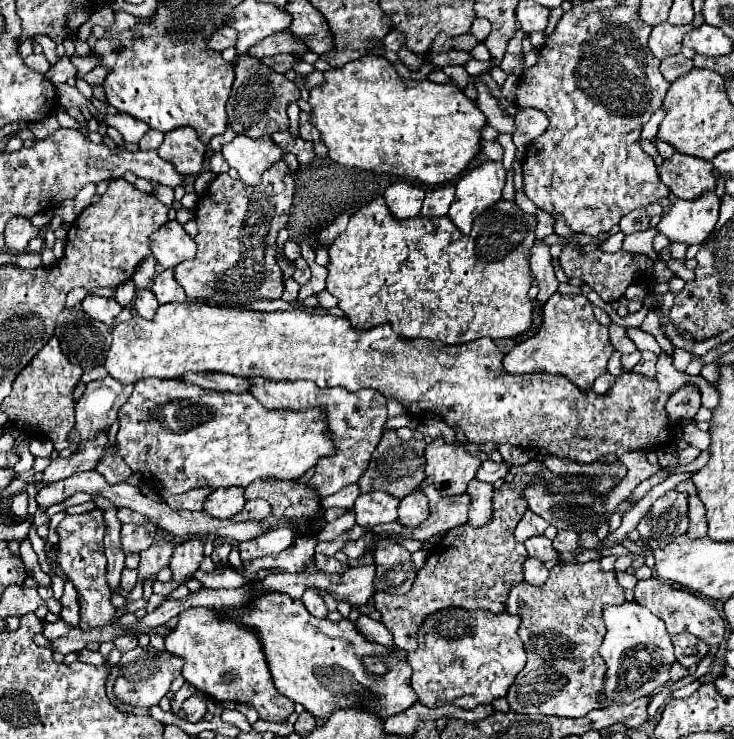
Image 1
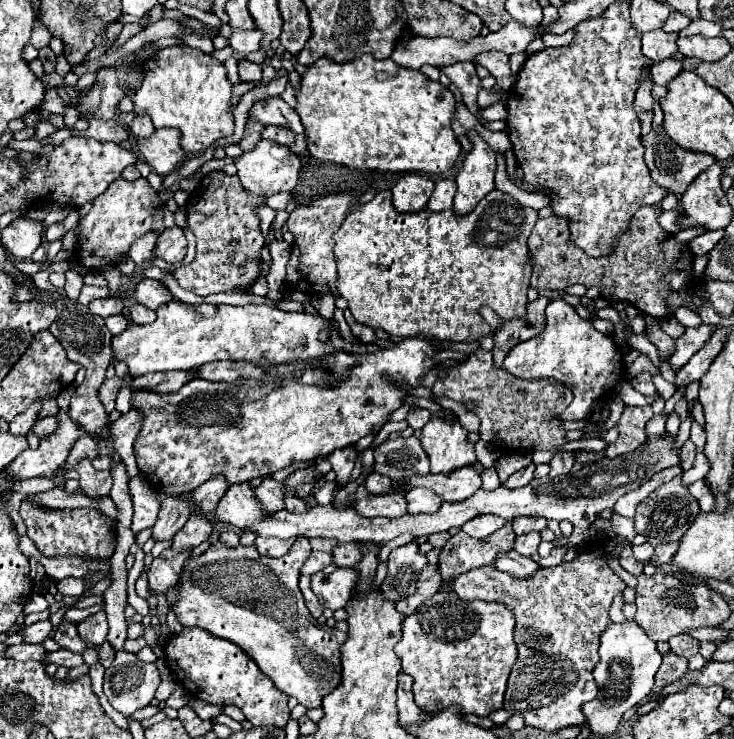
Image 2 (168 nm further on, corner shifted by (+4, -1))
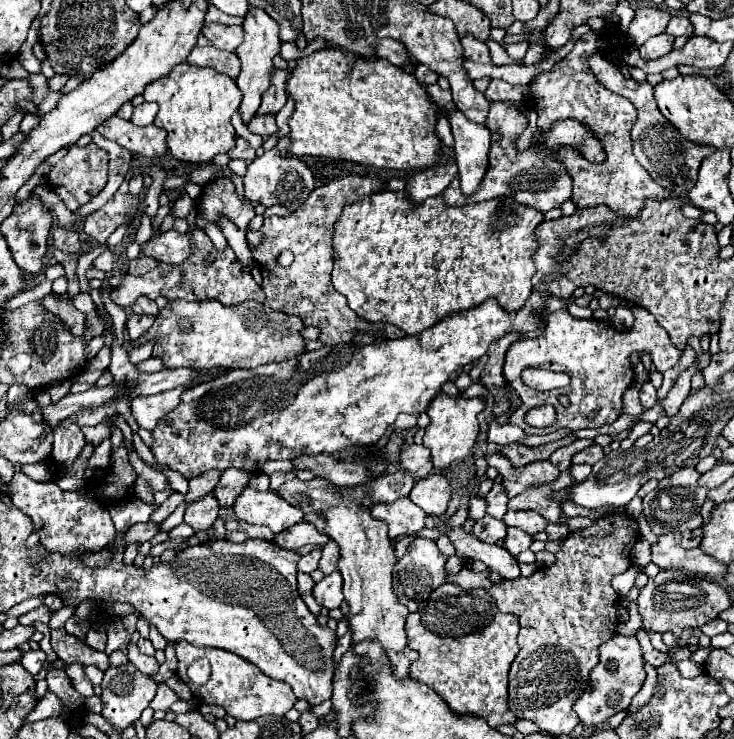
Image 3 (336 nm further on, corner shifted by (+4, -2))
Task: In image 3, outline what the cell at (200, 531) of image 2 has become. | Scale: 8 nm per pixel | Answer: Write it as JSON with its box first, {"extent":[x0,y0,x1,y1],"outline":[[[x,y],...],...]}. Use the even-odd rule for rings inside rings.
{"extent":[185,494,219,532],"outline":[[[205,494],[201,496],[199,500],[195,502],[189,502],[187,504],[187,510],[185,510],[185,522],[191,524],[191,528],[197,532],[197,530],[207,530],[215,518],[217,518],[217,512],[219,512],[219,502],[213,494]]]}

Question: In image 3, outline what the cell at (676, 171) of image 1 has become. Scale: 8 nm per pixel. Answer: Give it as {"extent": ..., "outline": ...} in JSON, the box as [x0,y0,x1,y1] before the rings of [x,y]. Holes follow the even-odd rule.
{"extent":[589,54,711,196],"outline":[[[593,54],[589,58],[589,70],[607,90],[627,98],[637,108],[637,120],[631,130],[631,142],[633,142],[633,154],[637,156],[639,164],[653,176],[653,180],[659,186],[669,188],[675,196],[687,196],[697,182],[701,160],[711,154],[711,146],[683,140],[679,130],[665,116],[661,116],[653,98],[653,86],[649,82],[635,82],[633,78],[625,78],[619,72],[619,68],[603,54]]]}

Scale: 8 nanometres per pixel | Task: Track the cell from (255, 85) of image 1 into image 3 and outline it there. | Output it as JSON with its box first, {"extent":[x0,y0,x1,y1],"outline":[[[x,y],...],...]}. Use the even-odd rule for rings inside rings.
{"extent":[229,138,255,160],"outline":[[[237,138],[237,146],[229,152],[229,158],[239,158],[239,160],[253,160],[255,158],[255,150],[249,146],[247,140]]]}

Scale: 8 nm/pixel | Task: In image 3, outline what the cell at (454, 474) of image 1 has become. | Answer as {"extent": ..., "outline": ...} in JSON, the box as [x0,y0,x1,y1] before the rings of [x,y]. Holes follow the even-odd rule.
{"extent":[423,392,485,470],"outline":[[[439,392],[435,400],[429,404],[427,414],[431,418],[431,424],[425,428],[423,444],[431,450],[431,462],[437,470],[447,468],[451,462],[467,456],[473,452],[475,438],[479,434],[479,422],[477,414],[485,410],[485,400],[483,398],[463,398],[463,396],[447,396],[445,392]]]}

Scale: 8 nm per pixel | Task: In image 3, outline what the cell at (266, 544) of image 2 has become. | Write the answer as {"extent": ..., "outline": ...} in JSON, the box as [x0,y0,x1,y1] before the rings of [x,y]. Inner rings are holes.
{"extent":[275,522,329,550],"outline":[[[301,522],[301,524],[295,524],[291,528],[287,528],[285,532],[277,534],[275,536],[275,542],[281,546],[281,548],[287,548],[287,550],[297,550],[305,544],[313,544],[313,546],[325,546],[329,542],[329,538],[319,532],[311,522]]]}

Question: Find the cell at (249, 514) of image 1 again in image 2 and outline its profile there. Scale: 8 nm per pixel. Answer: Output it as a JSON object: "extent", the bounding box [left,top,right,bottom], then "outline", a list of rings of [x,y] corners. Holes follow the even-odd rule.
{"extent":[255,479,283,513],"outline":[[[263,479],[263,483],[255,489],[255,497],[261,503],[261,509],[267,513],[275,513],[283,509],[283,483],[273,479]]]}

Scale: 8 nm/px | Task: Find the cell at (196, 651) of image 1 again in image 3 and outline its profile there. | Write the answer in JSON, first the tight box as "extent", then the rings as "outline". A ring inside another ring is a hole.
{"extent":[175,642,297,720],"outline":[[[179,642],[179,644],[175,644],[175,656],[179,660],[177,676],[191,688],[193,696],[199,702],[205,702],[205,704],[223,706],[227,710],[227,714],[237,718],[237,720],[255,720],[255,718],[265,716],[265,714],[275,714],[275,716],[279,714],[279,716],[283,716],[297,702],[297,698],[295,698],[295,694],[293,694],[289,684],[277,682],[277,680],[265,676],[255,664],[251,664],[245,658],[239,658],[237,654],[231,654],[227,650],[219,650],[219,648],[195,648],[191,644]],[[199,658],[207,658],[211,662],[211,668],[213,668],[211,680],[205,686],[197,686],[197,684],[193,684],[187,678],[187,666],[193,660],[199,660]]]}

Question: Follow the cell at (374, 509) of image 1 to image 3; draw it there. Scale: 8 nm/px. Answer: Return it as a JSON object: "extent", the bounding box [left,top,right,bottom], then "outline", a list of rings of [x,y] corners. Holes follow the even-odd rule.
{"extent":[371,498,427,540],"outline":[[[397,498],[389,504],[375,504],[371,506],[371,514],[389,524],[391,540],[395,540],[397,536],[407,536],[423,530],[427,518],[427,514],[409,498]]]}

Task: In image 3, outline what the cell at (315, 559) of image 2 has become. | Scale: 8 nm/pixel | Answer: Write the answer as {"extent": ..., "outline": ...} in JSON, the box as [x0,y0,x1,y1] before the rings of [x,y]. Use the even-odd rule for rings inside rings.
{"extent":[299,550,321,574],"outline":[[[313,550],[313,552],[305,554],[305,556],[301,556],[301,560],[299,560],[299,572],[311,574],[313,570],[317,570],[319,556],[321,556],[321,550]]]}

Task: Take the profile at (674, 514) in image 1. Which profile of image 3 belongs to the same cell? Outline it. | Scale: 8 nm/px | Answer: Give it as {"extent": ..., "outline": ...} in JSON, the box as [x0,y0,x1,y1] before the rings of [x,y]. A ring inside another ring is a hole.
{"extent":[643,468,707,536],"outline":[[[681,468],[679,472],[663,478],[653,492],[643,498],[643,514],[655,536],[667,532],[687,532],[701,526],[701,504],[707,498],[707,488],[699,486],[701,474],[695,468]]]}

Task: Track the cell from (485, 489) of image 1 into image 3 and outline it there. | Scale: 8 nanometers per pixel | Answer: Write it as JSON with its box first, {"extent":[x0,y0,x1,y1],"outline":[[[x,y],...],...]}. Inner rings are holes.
{"extent":[473,516,507,544],"outline":[[[483,516],[483,520],[477,520],[473,528],[473,536],[477,536],[487,544],[497,544],[499,540],[505,538],[505,534],[507,526],[503,524],[503,520],[495,520],[491,516]]]}

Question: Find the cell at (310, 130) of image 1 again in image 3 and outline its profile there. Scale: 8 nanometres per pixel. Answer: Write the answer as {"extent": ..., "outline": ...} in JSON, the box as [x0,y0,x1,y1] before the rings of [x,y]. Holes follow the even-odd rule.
{"extent":[257,68,287,114],"outline":[[[273,68],[271,72],[271,86],[269,90],[263,94],[263,102],[257,114],[277,114],[285,102],[287,102],[287,94],[285,94],[285,82],[287,82],[287,72]]]}

